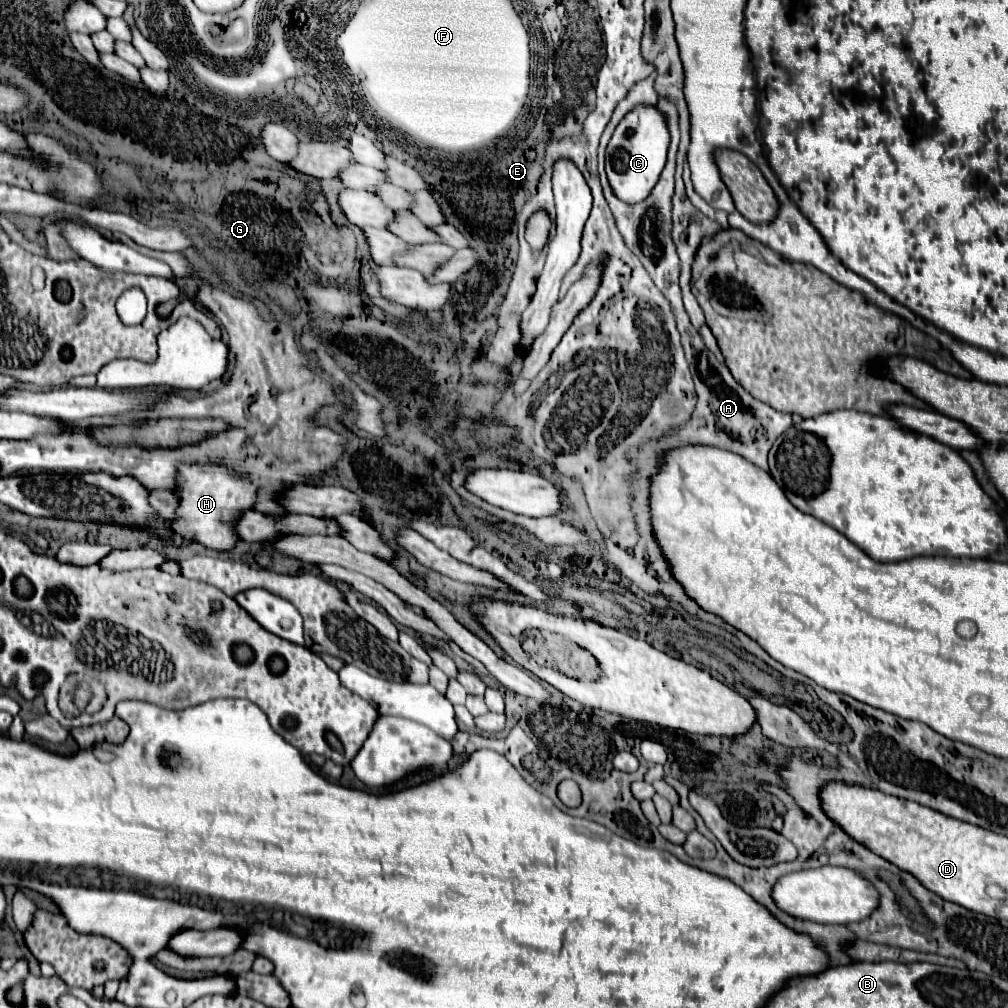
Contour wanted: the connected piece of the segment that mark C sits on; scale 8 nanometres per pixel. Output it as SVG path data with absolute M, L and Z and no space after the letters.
M640 105L620 121L606 147L606 175L612 193L620 201L628 205L642 203L652 193L652 187L656 185L666 163L668 143L670 135L666 129L666 121L656 107Z

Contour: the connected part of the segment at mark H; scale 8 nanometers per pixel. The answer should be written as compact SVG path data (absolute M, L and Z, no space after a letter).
M182 465L176 491L180 495L180 517L172 521L174 531L214 551L232 549L238 541L238 535L230 527L230 521L238 517L236 511L252 509L254 487L250 485L250 481L234 477L230 469L220 465Z

